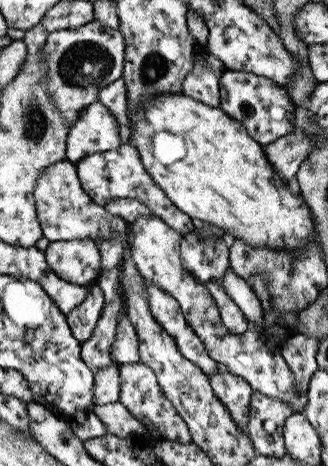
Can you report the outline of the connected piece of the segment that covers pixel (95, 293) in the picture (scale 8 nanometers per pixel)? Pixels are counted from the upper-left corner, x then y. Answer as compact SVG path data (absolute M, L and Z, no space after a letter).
M93 282L87 286L87 289L88 297L66 316L72 334L81 343L87 341L92 336L105 307L104 293L102 293L102 289L98 287L98 284Z

